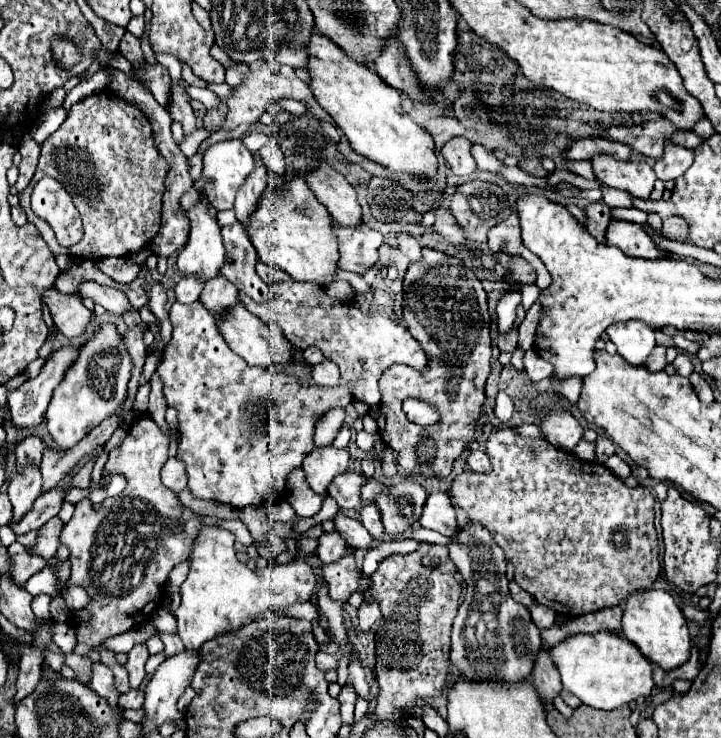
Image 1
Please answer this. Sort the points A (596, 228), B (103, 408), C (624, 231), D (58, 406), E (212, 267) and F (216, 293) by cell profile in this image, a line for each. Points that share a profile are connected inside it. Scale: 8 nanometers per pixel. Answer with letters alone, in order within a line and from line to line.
A
B D
C
E
F

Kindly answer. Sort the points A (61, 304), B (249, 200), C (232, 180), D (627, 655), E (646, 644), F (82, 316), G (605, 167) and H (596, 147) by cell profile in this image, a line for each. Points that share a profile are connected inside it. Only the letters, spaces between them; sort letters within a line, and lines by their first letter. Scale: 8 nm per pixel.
A F
B
C
D
E
G
H

